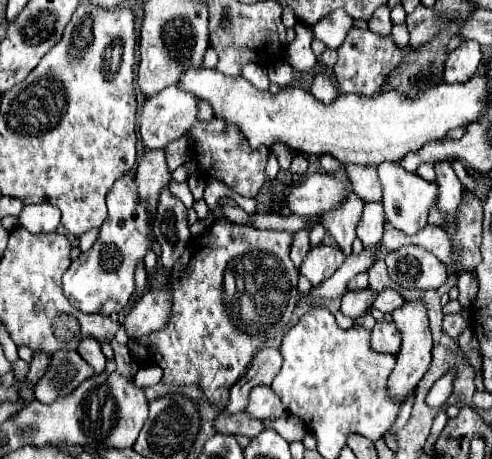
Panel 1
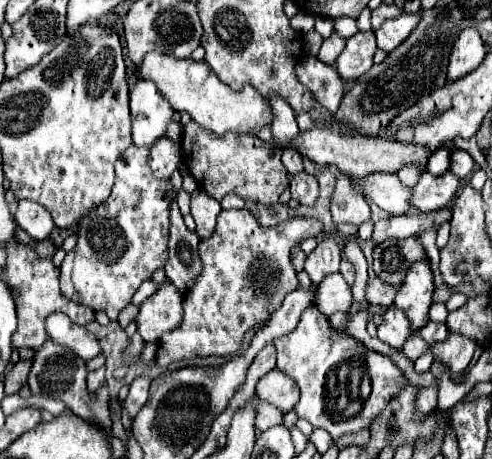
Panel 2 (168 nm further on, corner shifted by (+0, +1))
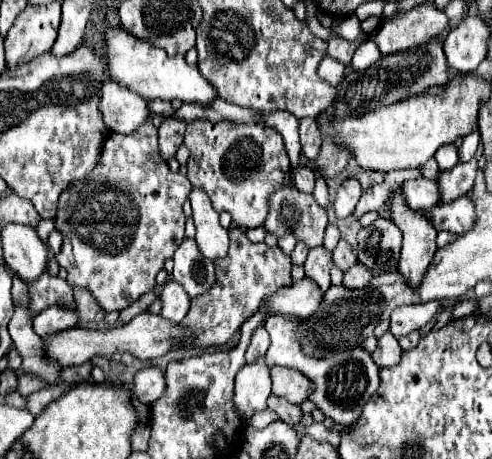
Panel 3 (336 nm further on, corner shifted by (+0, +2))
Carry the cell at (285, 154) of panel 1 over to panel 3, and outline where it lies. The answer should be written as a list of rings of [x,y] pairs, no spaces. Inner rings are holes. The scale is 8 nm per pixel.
[[[298,165],[294,171],[292,171],[292,179],[294,179],[294,185],[304,191],[304,193],[312,193],[314,189],[314,173],[310,167],[306,165]]]

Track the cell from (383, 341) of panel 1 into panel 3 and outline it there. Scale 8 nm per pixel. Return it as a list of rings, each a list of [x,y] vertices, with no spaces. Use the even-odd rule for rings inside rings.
[[[428,301],[418,305],[402,305],[390,315],[390,333],[400,339],[420,327],[424,327],[440,307],[440,301]]]

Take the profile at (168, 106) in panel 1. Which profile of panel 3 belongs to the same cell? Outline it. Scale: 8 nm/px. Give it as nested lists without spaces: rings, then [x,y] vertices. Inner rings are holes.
[[[108,79],[102,85],[100,111],[114,133],[126,133],[126,135],[134,133],[152,119],[148,99],[112,79]]]

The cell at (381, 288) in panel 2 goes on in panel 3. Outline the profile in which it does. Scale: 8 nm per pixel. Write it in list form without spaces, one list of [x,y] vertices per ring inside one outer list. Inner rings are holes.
[[[356,263],[354,267],[350,267],[344,273],[344,287],[348,287],[348,289],[364,289],[364,287],[370,285],[372,277],[374,275],[362,263]]]

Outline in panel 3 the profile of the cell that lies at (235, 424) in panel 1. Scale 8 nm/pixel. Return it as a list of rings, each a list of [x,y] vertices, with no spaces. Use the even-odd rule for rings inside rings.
[[[270,395],[270,399],[268,399],[268,409],[274,411],[274,413],[278,415],[278,419],[284,421],[284,423],[288,423],[290,427],[298,425],[300,419],[302,419],[300,407],[298,407],[298,405],[292,405],[292,403],[286,403],[286,399],[282,399],[282,397]]]

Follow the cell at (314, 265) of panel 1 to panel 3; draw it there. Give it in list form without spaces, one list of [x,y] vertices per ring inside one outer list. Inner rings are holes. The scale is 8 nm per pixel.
[[[326,247],[310,249],[308,259],[306,259],[306,263],[304,263],[306,277],[314,279],[322,289],[328,289],[328,287],[330,287],[330,269],[332,269],[332,267],[334,267],[332,253],[330,253]]]

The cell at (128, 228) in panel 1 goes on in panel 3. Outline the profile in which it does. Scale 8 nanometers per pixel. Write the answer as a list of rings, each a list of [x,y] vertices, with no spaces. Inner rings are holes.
[[[146,123],[142,131],[134,131],[134,135],[110,133],[94,175],[86,179],[86,183],[68,187],[58,205],[56,229],[62,233],[64,243],[56,261],[68,271],[66,281],[72,287],[88,289],[104,311],[122,311],[140,295],[148,293],[156,285],[156,273],[184,239],[186,217],[182,213],[182,205],[188,199],[190,189],[190,181],[180,173],[172,173],[160,159],[158,133],[152,123]]]

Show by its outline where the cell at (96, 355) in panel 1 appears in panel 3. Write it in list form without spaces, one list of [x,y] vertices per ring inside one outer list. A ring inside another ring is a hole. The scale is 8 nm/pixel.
[[[48,307],[40,315],[32,319],[32,327],[40,337],[54,335],[66,329],[74,329],[78,323],[78,315],[74,311],[66,311],[62,307]]]

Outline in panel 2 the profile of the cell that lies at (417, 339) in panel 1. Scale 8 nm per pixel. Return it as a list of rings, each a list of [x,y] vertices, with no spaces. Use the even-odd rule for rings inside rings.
[[[426,260],[412,264],[410,272],[406,272],[406,280],[402,282],[394,306],[404,310],[404,314],[412,322],[412,332],[418,332],[428,322],[428,308],[432,304],[434,280],[432,270]]]

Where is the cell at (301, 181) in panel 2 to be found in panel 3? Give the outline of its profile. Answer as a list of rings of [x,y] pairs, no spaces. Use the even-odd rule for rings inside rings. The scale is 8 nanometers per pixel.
[[[282,185],[274,191],[270,197],[270,215],[266,217],[266,231],[274,233],[276,237],[284,233],[296,233],[300,241],[304,241],[308,247],[320,247],[324,243],[324,231],[328,225],[326,211],[316,203],[316,199],[308,193],[298,191],[292,185]]]

